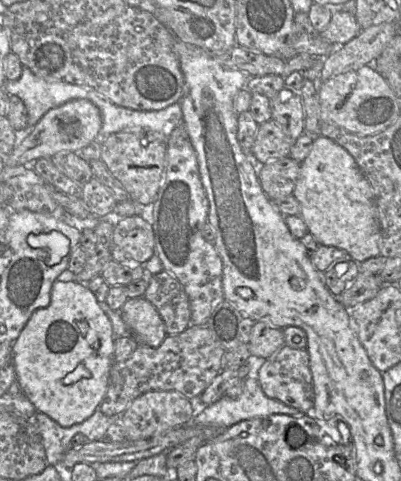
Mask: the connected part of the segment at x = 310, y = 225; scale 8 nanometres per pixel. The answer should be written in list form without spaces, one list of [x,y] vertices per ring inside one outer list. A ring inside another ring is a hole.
[[[319,134],[314,138],[308,156],[300,164],[300,173],[292,195],[300,204],[300,217],[319,245],[345,250],[357,263],[381,253],[381,230],[373,188],[352,155],[341,145]]]

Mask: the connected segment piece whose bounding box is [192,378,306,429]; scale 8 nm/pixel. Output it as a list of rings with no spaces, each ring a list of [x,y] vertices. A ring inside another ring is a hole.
[[[244,379],[244,389],[237,398],[225,394],[202,412],[195,413],[192,422],[212,428],[226,429],[241,421],[273,414],[303,416],[300,410],[267,397],[256,379]]]

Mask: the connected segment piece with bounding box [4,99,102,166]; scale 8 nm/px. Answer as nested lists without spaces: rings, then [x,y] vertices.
[[[74,99],[47,111],[31,133],[4,158],[8,166],[30,166],[39,158],[52,158],[60,152],[79,152],[101,137],[102,115],[87,99]]]

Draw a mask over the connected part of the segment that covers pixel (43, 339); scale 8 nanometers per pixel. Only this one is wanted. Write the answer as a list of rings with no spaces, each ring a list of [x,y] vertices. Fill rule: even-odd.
[[[57,279],[52,285],[49,306],[34,311],[13,342],[12,359],[21,390],[37,412],[48,415],[62,427],[85,421],[99,408],[107,392],[115,339],[109,317],[87,285]]]

